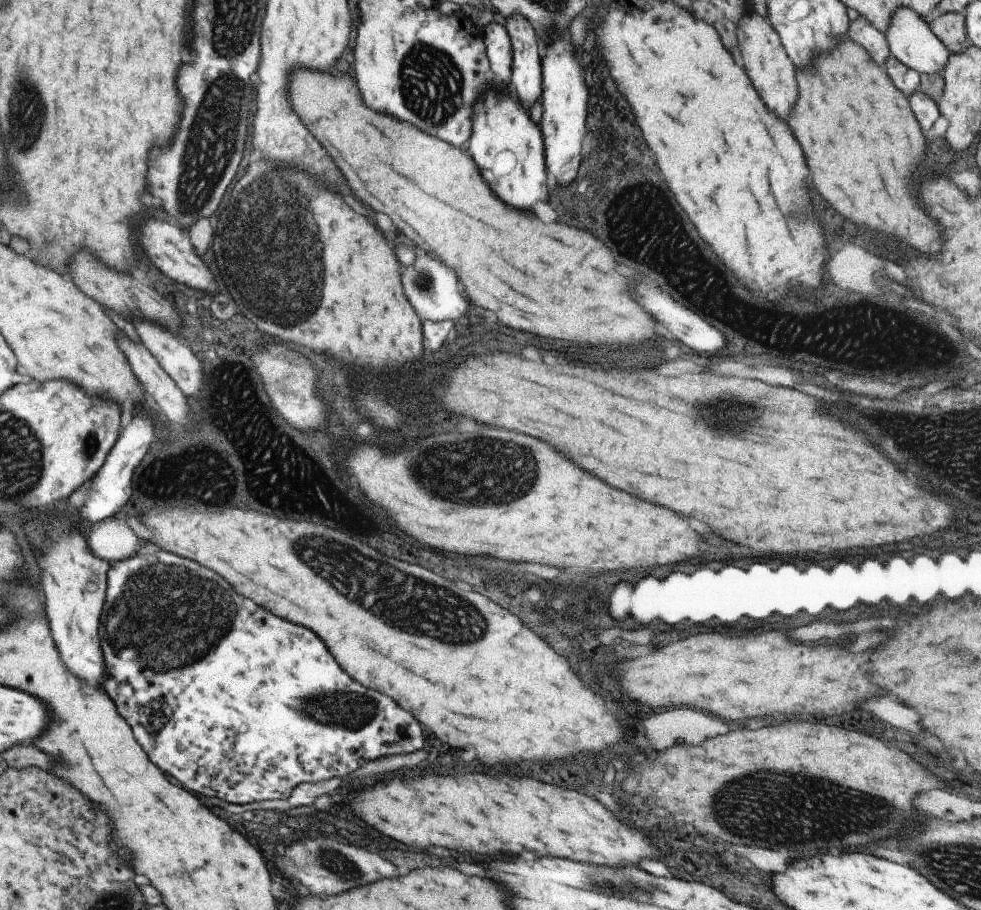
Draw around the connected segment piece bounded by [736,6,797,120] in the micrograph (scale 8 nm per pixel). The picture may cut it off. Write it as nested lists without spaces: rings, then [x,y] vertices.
[[[750,9],[737,22],[736,37],[739,40],[739,52],[743,58],[745,74],[749,76],[755,92],[765,102],[765,108],[773,112],[777,118],[787,120],[793,104],[797,100],[797,83],[795,82],[795,67],[785,52],[779,37],[768,20]]]

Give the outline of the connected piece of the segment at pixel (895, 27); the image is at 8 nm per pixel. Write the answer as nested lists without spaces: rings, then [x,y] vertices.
[[[895,8],[889,20],[891,24],[885,30],[884,37],[890,55],[919,74],[941,74],[951,52],[946,46],[943,46],[942,42],[939,42],[937,36],[933,36],[930,25],[927,25],[921,16],[917,16],[909,8]]]

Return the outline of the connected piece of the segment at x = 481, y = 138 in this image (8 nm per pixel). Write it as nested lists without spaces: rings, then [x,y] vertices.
[[[489,90],[473,106],[471,116],[471,136],[467,140],[467,148],[493,196],[497,196],[497,200],[501,200],[505,206],[521,212],[531,212],[535,204],[547,202],[543,142],[539,128],[529,120],[525,110],[509,96],[493,94]]]

